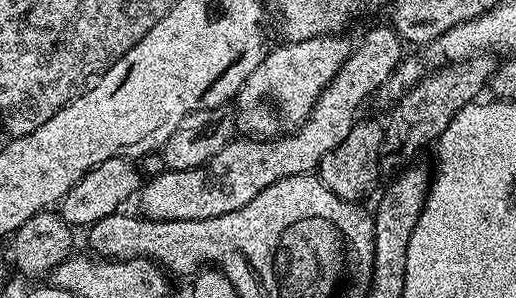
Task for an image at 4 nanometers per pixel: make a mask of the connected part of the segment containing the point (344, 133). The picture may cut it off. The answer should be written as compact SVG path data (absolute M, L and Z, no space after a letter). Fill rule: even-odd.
M385 24L385 26L372 27L351 49L348 60L344 60L338 75L320 92L320 96L314 102L314 107L310 109L309 118L302 123L299 129L273 140L255 140L242 136L237 139L239 142L227 141L219 146L216 156L212 156L212 160L208 160L202 166L187 170L163 169L161 174L153 175L141 187L141 213L145 217L155 218L158 222L208 220L216 216L224 216L228 212L236 212L236 208L244 208L244 204L248 204L248 200L252 200L252 196L264 192L264 188L268 188L268 184L276 184L276 180L284 180L284 176L296 176L317 171L318 163L321 162L323 156L341 144L348 136L350 129L354 127L354 123L359 117L358 105L369 94L374 94L377 90L379 93L385 87L387 80L394 75L395 68L404 57L404 49L402 50L402 48L404 48L404 42L393 26Z

